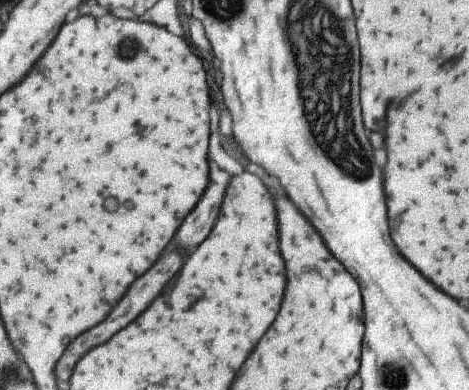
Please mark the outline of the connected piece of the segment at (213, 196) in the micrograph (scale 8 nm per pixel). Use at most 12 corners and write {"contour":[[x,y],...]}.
{"contour":[[214,162],[208,186],[182,220],[174,246],[190,252],[218,216],[228,174]]}

